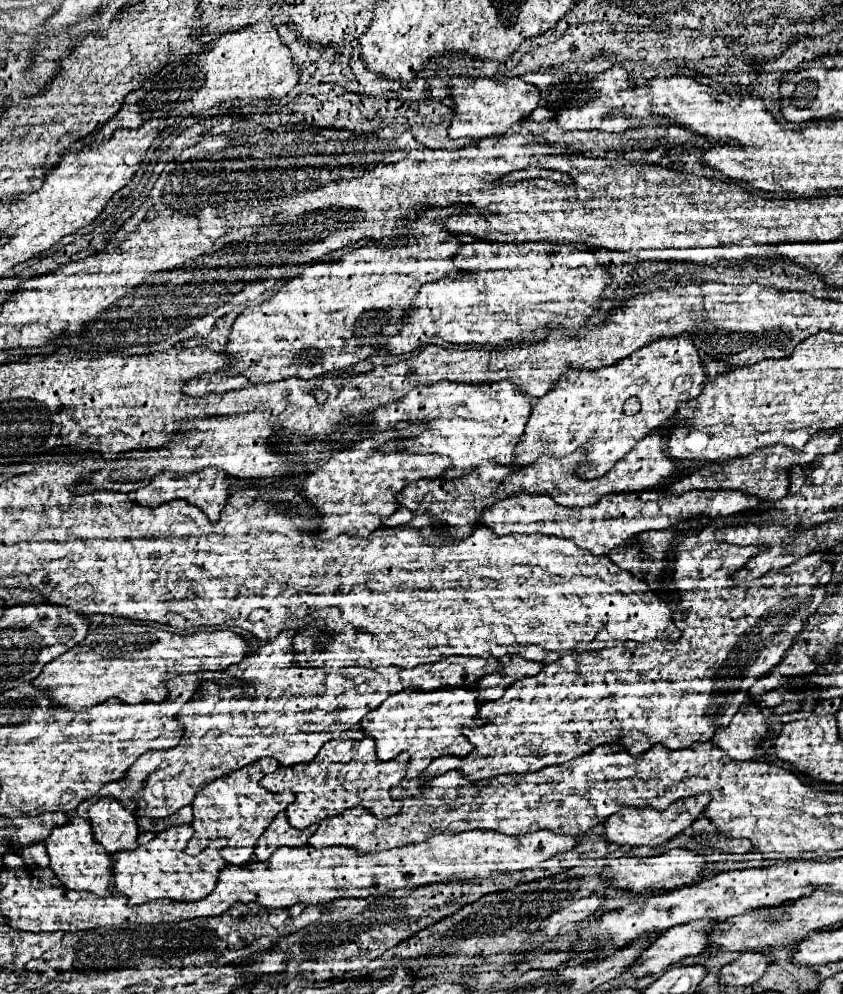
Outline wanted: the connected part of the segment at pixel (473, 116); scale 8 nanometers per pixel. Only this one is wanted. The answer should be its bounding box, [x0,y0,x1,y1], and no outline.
[449,74,539,138]

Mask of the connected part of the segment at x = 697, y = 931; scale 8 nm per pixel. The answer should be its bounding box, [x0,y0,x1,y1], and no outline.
[629,922,717,978]

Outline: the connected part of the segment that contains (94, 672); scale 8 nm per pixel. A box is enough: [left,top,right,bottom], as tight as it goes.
[33,624,247,712]

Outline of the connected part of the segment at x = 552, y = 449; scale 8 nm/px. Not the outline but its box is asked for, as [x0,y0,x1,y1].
[511,334,705,480]

